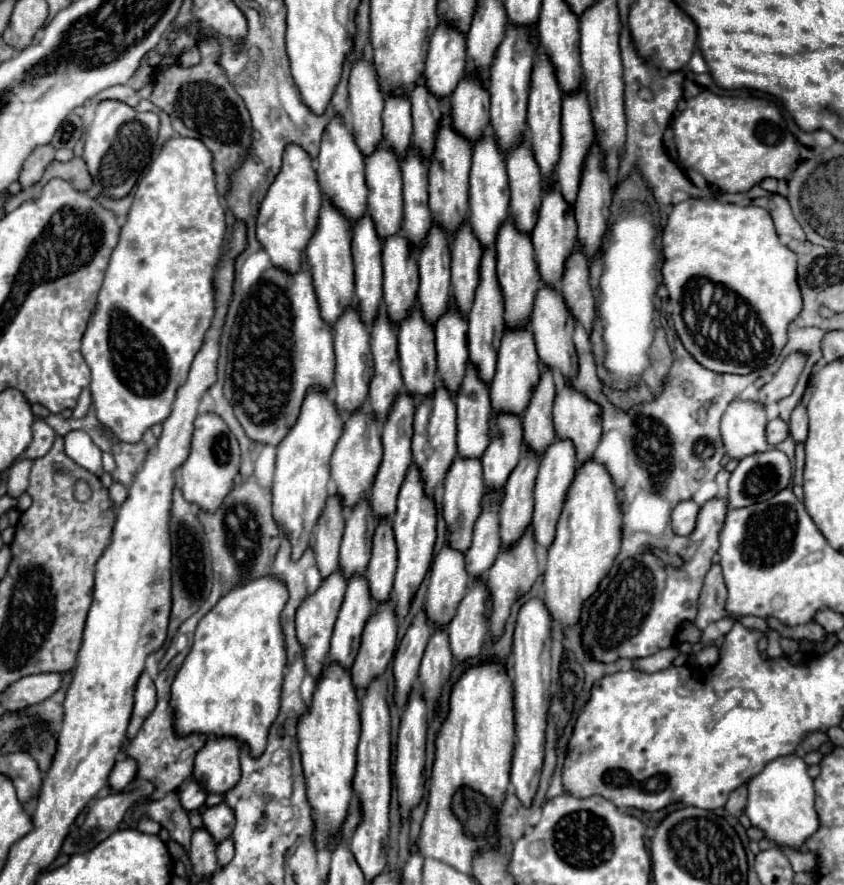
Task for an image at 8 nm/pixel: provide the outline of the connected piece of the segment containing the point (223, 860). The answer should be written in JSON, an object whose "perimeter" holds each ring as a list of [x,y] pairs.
{"perimeter":[[[229,838],[229,840],[225,840],[225,842],[221,842],[217,846],[217,862],[223,868],[223,866],[227,866],[231,862],[231,858],[233,858],[233,842]]]}

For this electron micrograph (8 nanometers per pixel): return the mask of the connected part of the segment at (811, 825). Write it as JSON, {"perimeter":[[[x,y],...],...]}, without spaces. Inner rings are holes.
{"perimeter":[[[797,754],[771,760],[761,774],[749,780],[747,790],[749,796],[745,814],[749,816],[751,824],[761,828],[765,836],[775,844],[797,848],[819,828],[819,818],[813,808],[813,780],[807,774],[807,764]]]}

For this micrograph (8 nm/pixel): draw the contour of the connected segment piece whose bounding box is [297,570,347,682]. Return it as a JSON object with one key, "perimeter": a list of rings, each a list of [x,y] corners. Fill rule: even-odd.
{"perimeter":[[[335,570],[335,574],[331,574],[331,578],[325,578],[321,582],[319,590],[315,594],[307,596],[303,600],[303,606],[299,606],[299,610],[297,610],[297,640],[305,652],[305,668],[315,678],[315,682],[319,682],[321,672],[327,662],[329,640],[331,640],[331,632],[333,632],[333,624],[337,620],[339,608],[343,604],[345,590],[347,590],[347,580],[343,578],[341,570]]]}

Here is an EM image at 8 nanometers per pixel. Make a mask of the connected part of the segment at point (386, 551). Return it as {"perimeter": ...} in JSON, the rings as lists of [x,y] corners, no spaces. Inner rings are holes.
{"perimeter":[[[381,520],[373,538],[373,556],[365,572],[371,598],[375,598],[377,602],[389,600],[395,568],[397,568],[397,546],[393,528],[389,520]]]}

